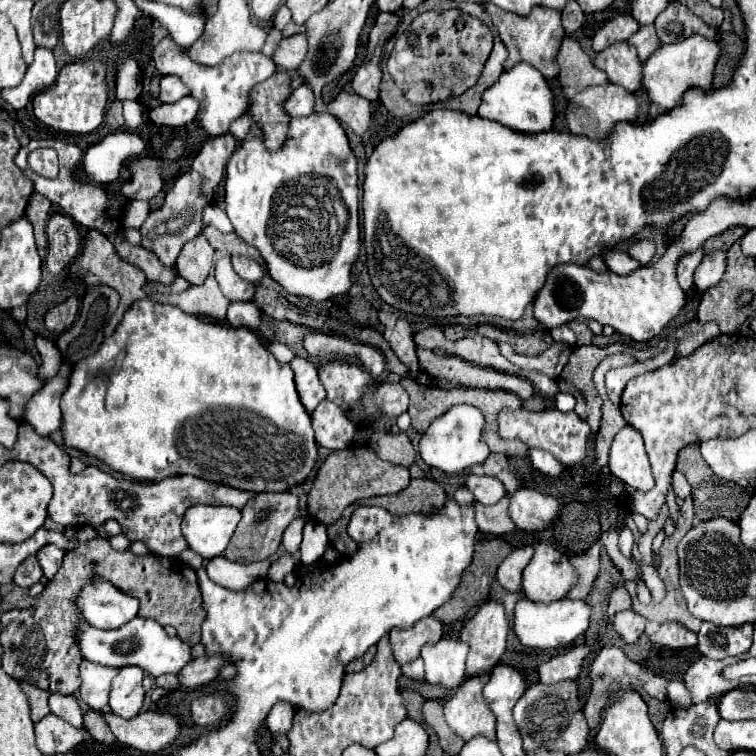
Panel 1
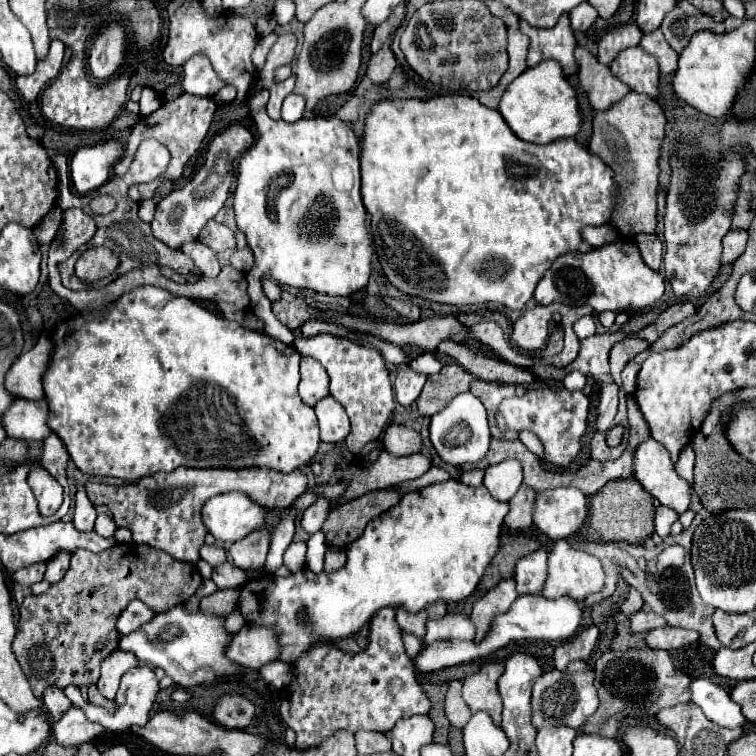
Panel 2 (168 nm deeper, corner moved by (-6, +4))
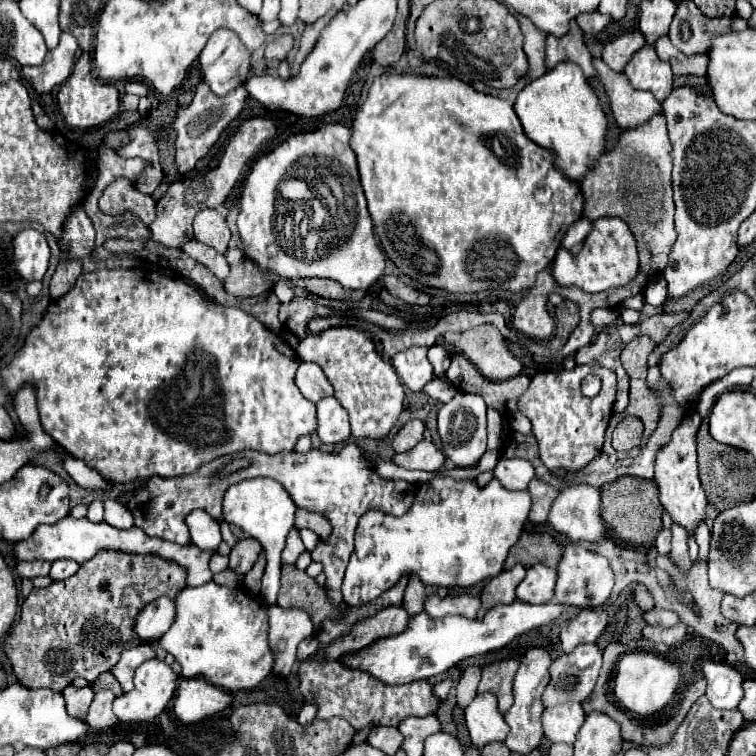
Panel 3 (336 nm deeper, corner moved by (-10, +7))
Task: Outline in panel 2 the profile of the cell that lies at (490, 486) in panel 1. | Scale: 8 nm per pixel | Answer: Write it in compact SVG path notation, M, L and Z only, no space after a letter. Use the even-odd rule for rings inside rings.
M506 460L486 468L484 486L488 488L490 496L500 502L508 502L510 496L514 496L514 492L520 488L520 484L522 484L522 466L516 460Z

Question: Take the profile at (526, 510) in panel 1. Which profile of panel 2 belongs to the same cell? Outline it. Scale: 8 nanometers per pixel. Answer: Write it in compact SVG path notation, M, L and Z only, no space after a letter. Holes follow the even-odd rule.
M578 488L542 490L536 494L532 518L548 538L568 538L586 518L586 496Z

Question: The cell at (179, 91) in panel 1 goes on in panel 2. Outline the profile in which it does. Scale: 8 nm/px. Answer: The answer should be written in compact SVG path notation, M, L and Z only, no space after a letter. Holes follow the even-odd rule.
M194 56L182 66L182 90L196 96L214 96L224 88L216 72L210 68L206 56Z

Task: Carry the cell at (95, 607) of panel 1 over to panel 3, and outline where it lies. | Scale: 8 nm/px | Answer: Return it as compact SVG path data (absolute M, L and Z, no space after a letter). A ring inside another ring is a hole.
M160 597L146 605L142 613L136 617L136 633L142 641L154 641L170 629L176 617L176 605L170 597Z

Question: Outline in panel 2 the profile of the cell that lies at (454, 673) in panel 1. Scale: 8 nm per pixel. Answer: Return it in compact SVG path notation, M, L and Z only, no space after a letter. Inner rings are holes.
M446 614L442 620L428 620L424 644L428 646L436 642L454 642L454 640L472 642L474 634L476 628L474 624L470 624L470 618L462 614Z

